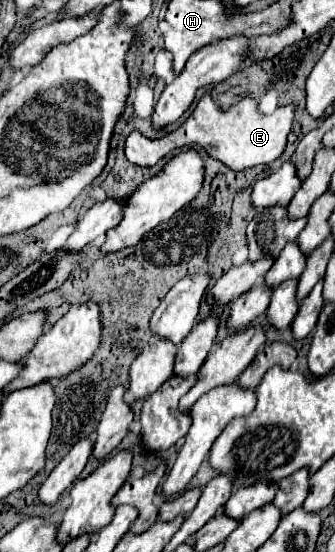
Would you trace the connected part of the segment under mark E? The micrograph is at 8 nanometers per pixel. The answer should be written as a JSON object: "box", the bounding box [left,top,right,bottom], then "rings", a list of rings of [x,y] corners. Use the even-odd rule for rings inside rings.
{"box":[125,95,295,171],"rings":[[[203,95],[199,99],[195,111],[187,117],[187,121],[179,129],[163,135],[161,139],[149,139],[143,133],[139,133],[137,129],[133,129],[125,141],[125,155],[135,165],[151,167],[161,157],[165,157],[169,151],[173,151],[177,147],[201,145],[201,147],[205,147],[205,151],[209,155],[213,155],[215,159],[219,159],[233,171],[241,171],[245,167],[265,165],[265,163],[271,163],[277,157],[281,157],[281,153],[285,151],[285,145],[287,145],[287,135],[293,125],[293,115],[295,115],[295,105],[283,105],[283,107],[277,107],[275,113],[263,115],[263,113],[259,113],[255,99],[251,99],[251,97],[243,97],[241,101],[233,103],[227,111],[223,111],[215,105],[211,95]]]}

